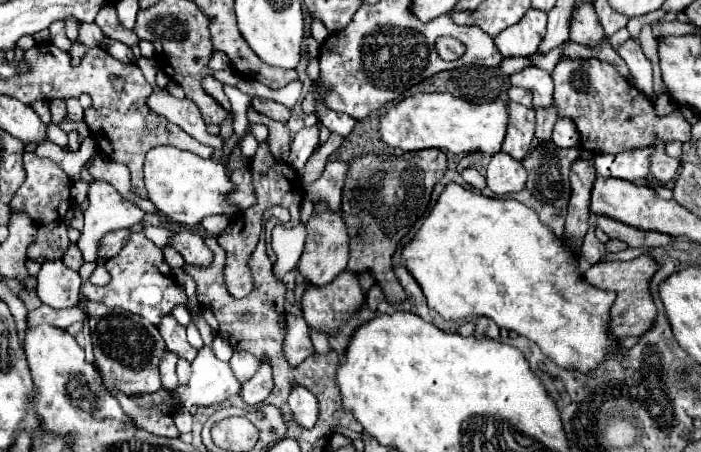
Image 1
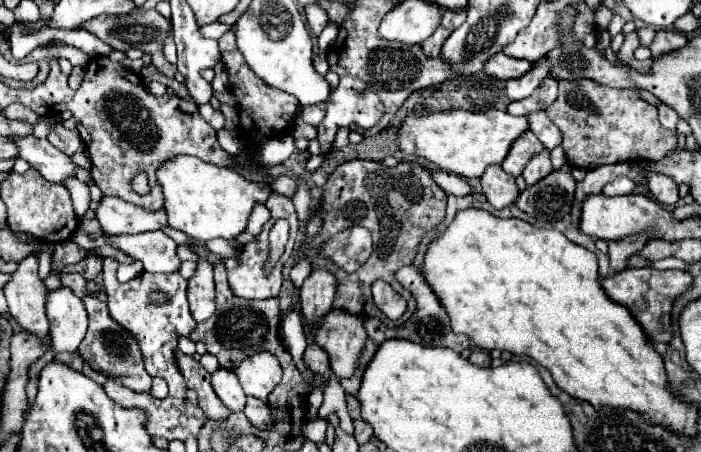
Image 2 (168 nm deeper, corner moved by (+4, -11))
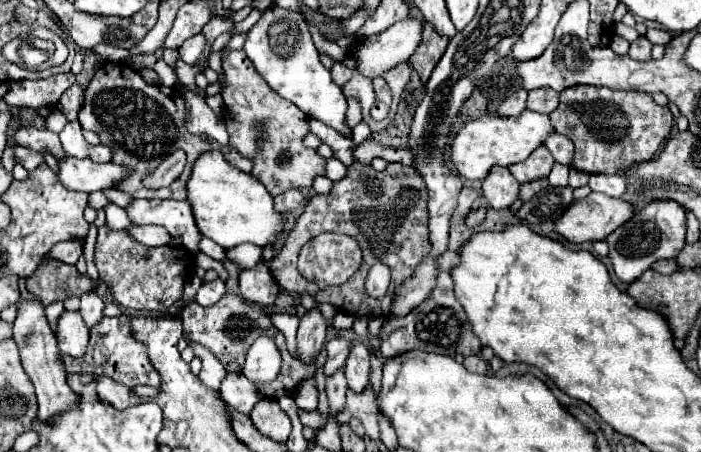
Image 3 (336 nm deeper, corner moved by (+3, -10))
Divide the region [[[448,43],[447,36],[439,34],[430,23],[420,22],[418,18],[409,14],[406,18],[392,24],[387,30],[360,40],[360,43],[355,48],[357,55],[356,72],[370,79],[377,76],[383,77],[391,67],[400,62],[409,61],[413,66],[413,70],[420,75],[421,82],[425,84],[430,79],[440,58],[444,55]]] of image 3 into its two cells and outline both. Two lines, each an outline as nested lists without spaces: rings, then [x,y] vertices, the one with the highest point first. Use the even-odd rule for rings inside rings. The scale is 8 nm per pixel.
[[[409,14],[387,30],[360,40],[355,48],[356,72],[370,79],[383,77],[391,67],[409,61],[422,41],[423,29],[423,22]]]
[[[425,22],[423,25],[422,41],[414,54],[410,56],[409,62],[413,66],[413,70],[420,75],[421,82],[425,84],[444,55],[449,39],[447,36],[439,34],[430,23]]]

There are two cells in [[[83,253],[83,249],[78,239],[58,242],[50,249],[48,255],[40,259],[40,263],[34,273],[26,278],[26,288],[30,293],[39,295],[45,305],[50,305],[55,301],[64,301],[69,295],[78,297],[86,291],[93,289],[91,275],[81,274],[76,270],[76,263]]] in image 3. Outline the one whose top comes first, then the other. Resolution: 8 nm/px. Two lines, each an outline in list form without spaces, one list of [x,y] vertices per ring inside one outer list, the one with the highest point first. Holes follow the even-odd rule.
[[[72,239],[55,244],[48,252],[47,257],[65,263],[65,265],[76,265],[82,253],[83,249],[78,239]]]
[[[44,255],[34,273],[26,278],[26,288],[39,295],[45,305],[64,301],[69,295],[78,297],[93,289],[91,275],[81,274],[75,265],[65,265]]]

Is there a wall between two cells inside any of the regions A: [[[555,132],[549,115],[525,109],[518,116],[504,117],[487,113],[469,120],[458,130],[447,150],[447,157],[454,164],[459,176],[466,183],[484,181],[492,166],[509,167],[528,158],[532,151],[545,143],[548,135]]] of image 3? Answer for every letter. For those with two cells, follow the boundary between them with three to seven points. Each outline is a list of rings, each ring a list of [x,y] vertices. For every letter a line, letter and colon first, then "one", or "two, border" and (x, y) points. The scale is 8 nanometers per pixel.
A: one

